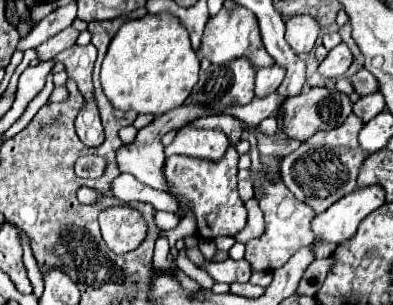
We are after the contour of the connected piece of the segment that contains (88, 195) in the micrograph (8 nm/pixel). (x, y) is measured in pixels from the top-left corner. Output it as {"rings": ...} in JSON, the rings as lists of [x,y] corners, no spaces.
{"rings":[[[82,186],[80,190],[78,190],[78,200],[82,202],[82,204],[90,204],[90,202],[98,202],[98,198],[100,198],[102,194],[98,194],[98,190],[94,190],[94,188],[88,188],[88,186]]]}

